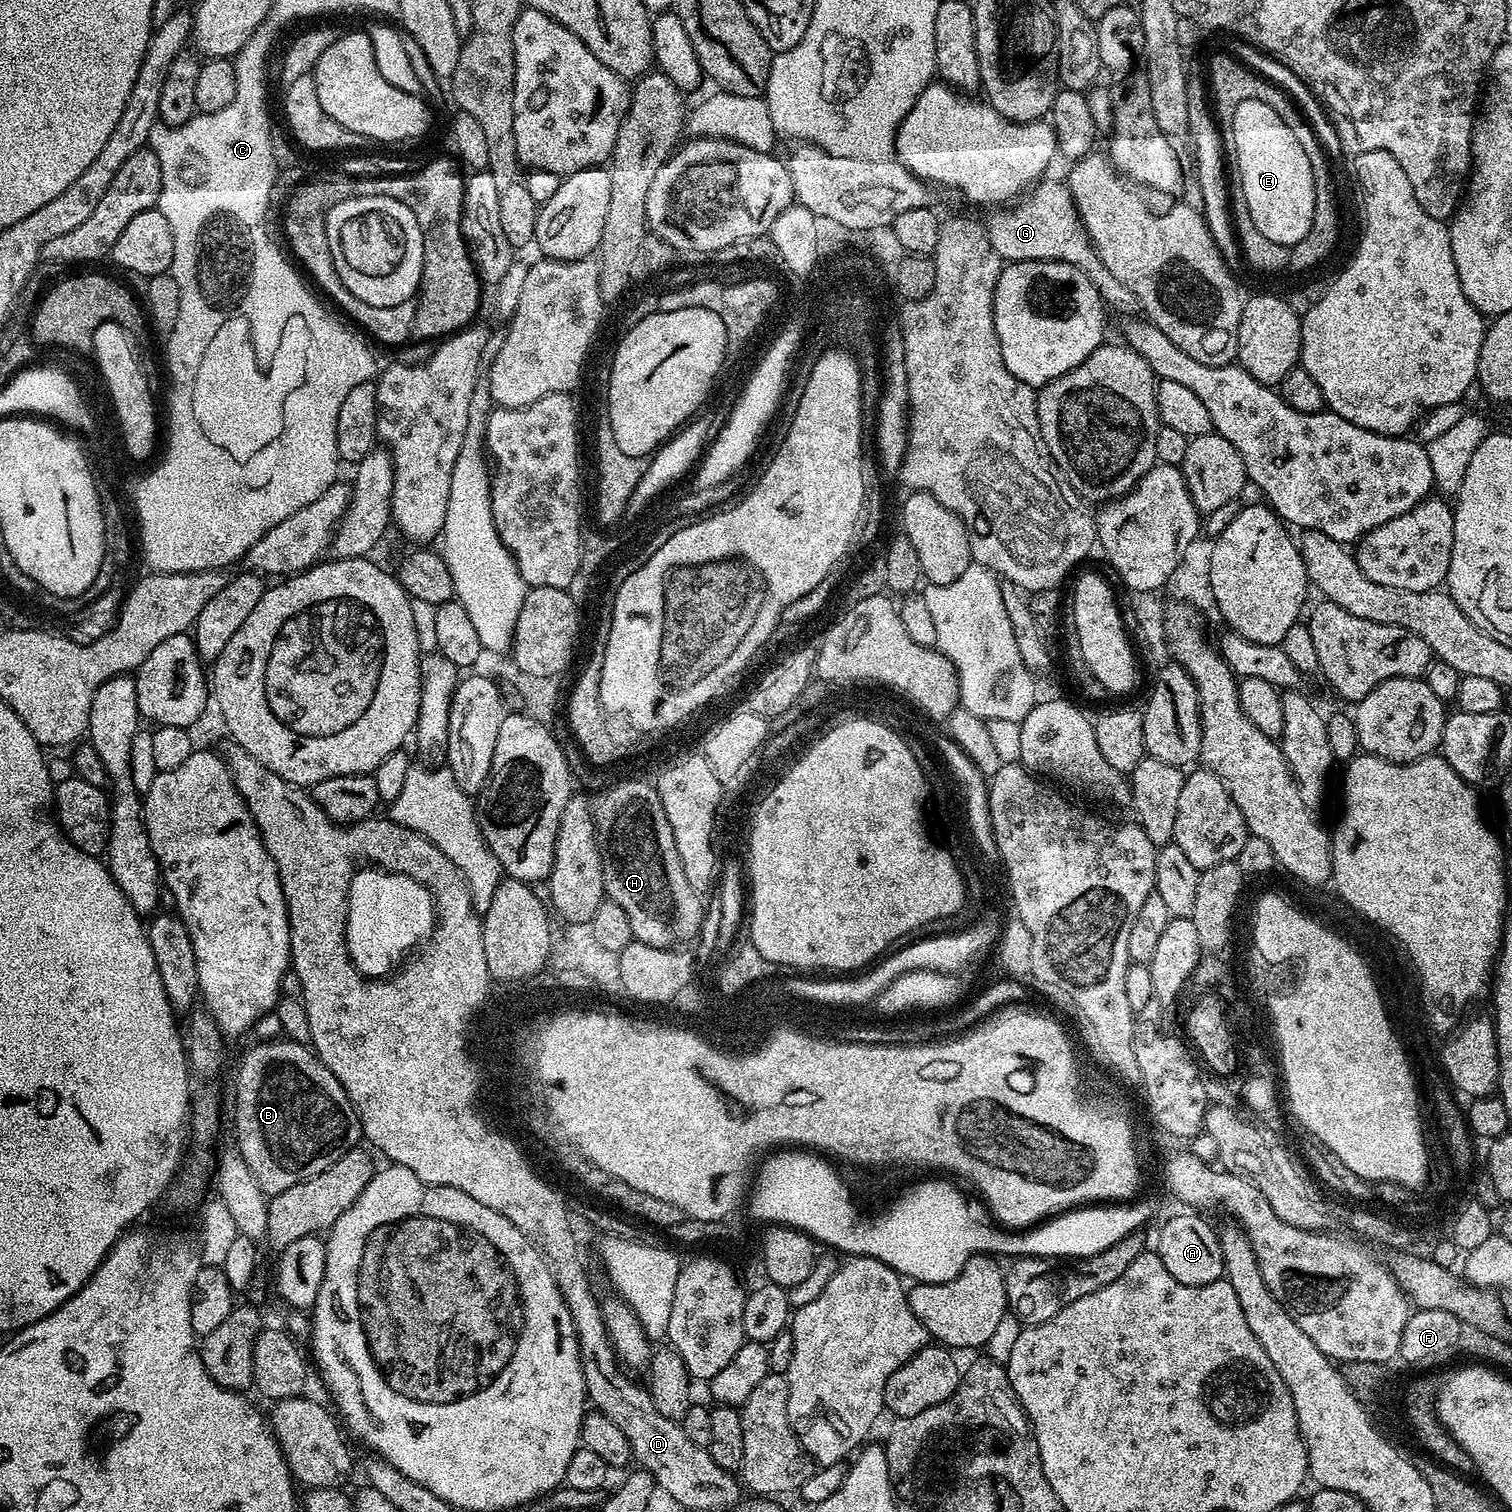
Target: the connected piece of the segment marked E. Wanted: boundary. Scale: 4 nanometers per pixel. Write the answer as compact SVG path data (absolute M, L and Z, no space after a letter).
M1247 100L1234 110L1230 129L1236 147L1236 168L1246 194L1250 218L1258 231L1275 244L1294 245L1306 237L1314 222L1315 186L1310 161L1294 133L1266 106Z

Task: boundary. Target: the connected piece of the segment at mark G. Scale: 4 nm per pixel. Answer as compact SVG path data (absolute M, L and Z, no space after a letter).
M1063 179L1039 181L1015 206L1001 207L986 220L988 237L994 250L1000 255L1001 261L1015 262L1018 260L1061 260L1070 262L1070 266L1078 266L1090 282L1100 289L1100 296L1109 309L1117 308L1120 312L1137 311L1138 305L1134 294L1106 270L1102 258L1092 245L1092 239L1086 234L1083 222L1071 196L1071 190Z

